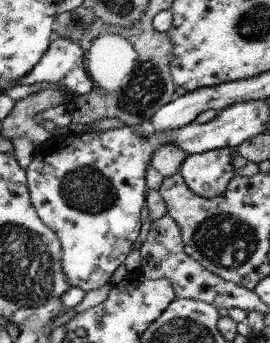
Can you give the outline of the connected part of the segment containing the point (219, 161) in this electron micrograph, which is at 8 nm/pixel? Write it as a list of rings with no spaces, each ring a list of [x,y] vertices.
[[[235,148],[213,149],[201,154],[190,154],[180,166],[185,184],[206,199],[221,196],[229,181],[238,173],[233,166]]]

